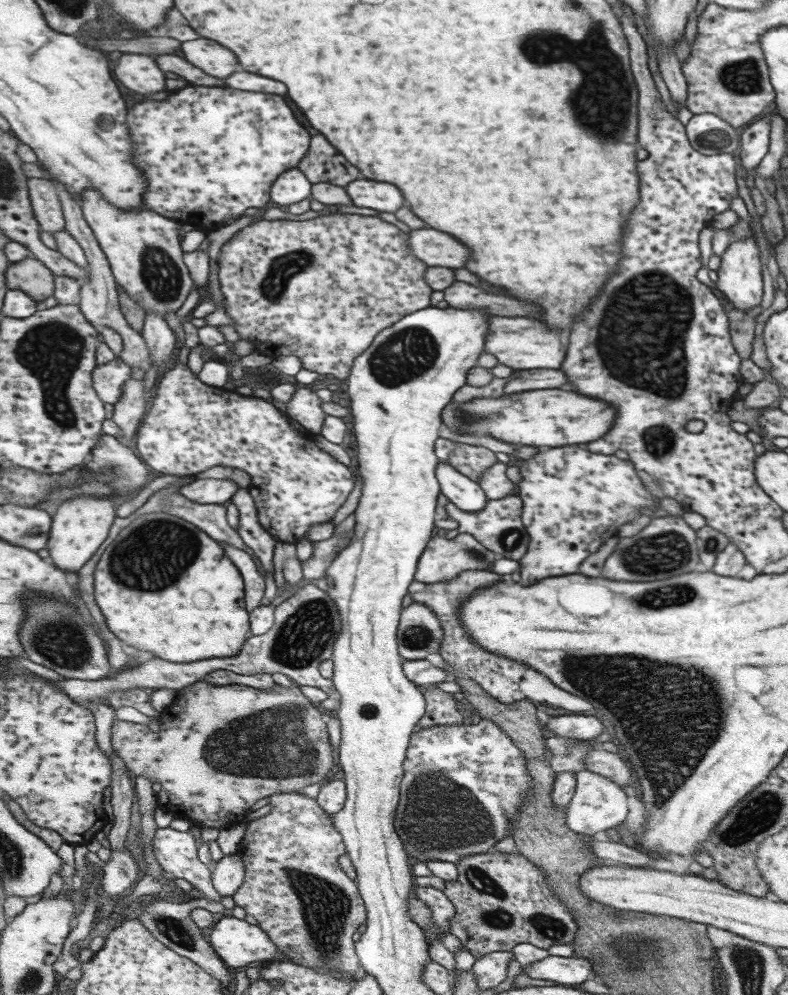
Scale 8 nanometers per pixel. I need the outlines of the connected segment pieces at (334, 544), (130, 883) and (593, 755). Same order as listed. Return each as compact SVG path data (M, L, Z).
M350 529L341 536L333 535L326 540L315 541L313 556L309 560L302 561L304 579L313 581L325 579L330 565L354 539L355 531Z
M111 848L109 862L103 864L103 889L110 894L123 894L135 886L139 880L139 864L129 854L127 849L114 850Z
M603 748L591 749L584 756L585 770L593 771L595 774L604 775L621 785L627 785L631 780L631 772L625 764L625 758L618 753L605 751Z

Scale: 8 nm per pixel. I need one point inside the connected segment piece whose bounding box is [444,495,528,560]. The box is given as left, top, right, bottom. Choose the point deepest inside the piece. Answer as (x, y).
(498, 523)

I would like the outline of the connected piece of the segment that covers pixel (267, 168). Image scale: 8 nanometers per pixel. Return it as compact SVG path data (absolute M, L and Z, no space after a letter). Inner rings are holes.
M185 86L183 90L176 91L177 94L169 96L167 100L159 102L159 100L147 100L137 104L131 112L129 112L129 130L133 130L133 162L137 162L137 166L141 166L145 178L149 180L147 186L147 194L144 196L144 206L149 210L155 210L161 216L167 218L181 218L181 224L193 224L199 230L204 232L215 231L226 225L231 220L237 220L244 216L249 208L263 208L272 201L272 186L276 180L285 172L298 168L301 160L307 155L310 149L311 134L307 132L307 128L297 120L293 108L285 102L283 96L277 94L265 94L265 92L243 92L243 90L235 90L235 88L209 88L209 86Z

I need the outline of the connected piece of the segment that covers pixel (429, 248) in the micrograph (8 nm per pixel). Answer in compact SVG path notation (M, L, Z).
M431 228L411 230L408 249L427 267L461 268L469 256L469 250L455 238Z

